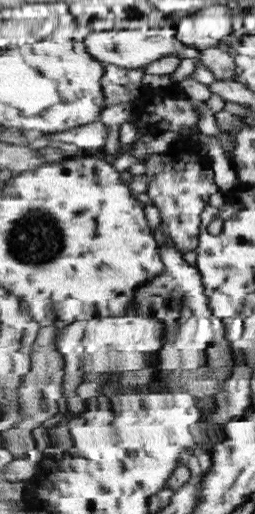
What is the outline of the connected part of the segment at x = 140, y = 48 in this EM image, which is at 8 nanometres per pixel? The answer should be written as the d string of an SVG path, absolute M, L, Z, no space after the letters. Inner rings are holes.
M123 29L123 31L97 31L87 37L89 53L92 53L103 65L112 63L126 69L146 69L149 64L177 53L181 59L197 58L201 51L189 47L177 39L177 31L135 31L135 29Z

